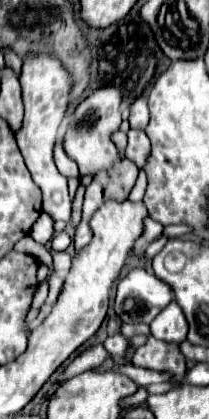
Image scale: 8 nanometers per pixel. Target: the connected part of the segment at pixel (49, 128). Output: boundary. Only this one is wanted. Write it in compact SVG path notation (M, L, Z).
M38 54L24 60L22 66L22 100L24 100L24 124L22 132L18 132L16 140L20 146L20 152L24 156L24 162L32 174L32 180L36 186L42 190L44 202L42 202L42 212L46 212L52 220L64 220L70 222L70 198L68 198L68 186L66 178L56 170L54 160L52 160L52 150L56 144L58 128L64 118L64 110L70 102L68 92L70 92L70 74L62 68L58 60L54 60L48 54Z

